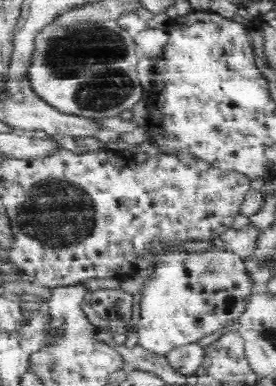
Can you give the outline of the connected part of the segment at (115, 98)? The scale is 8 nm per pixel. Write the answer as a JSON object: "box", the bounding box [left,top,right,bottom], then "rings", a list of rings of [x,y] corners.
{"box":[29,21,144,119],"rings":[[[108,21],[104,24],[81,24],[67,29],[50,25],[34,42],[36,42],[36,49],[34,49],[32,67],[29,71],[30,82],[36,93],[56,109],[64,113],[106,119],[120,117],[122,111],[132,110],[142,99],[144,87],[140,84],[136,73],[136,63],[140,55],[133,37],[120,28],[117,21]]]}

